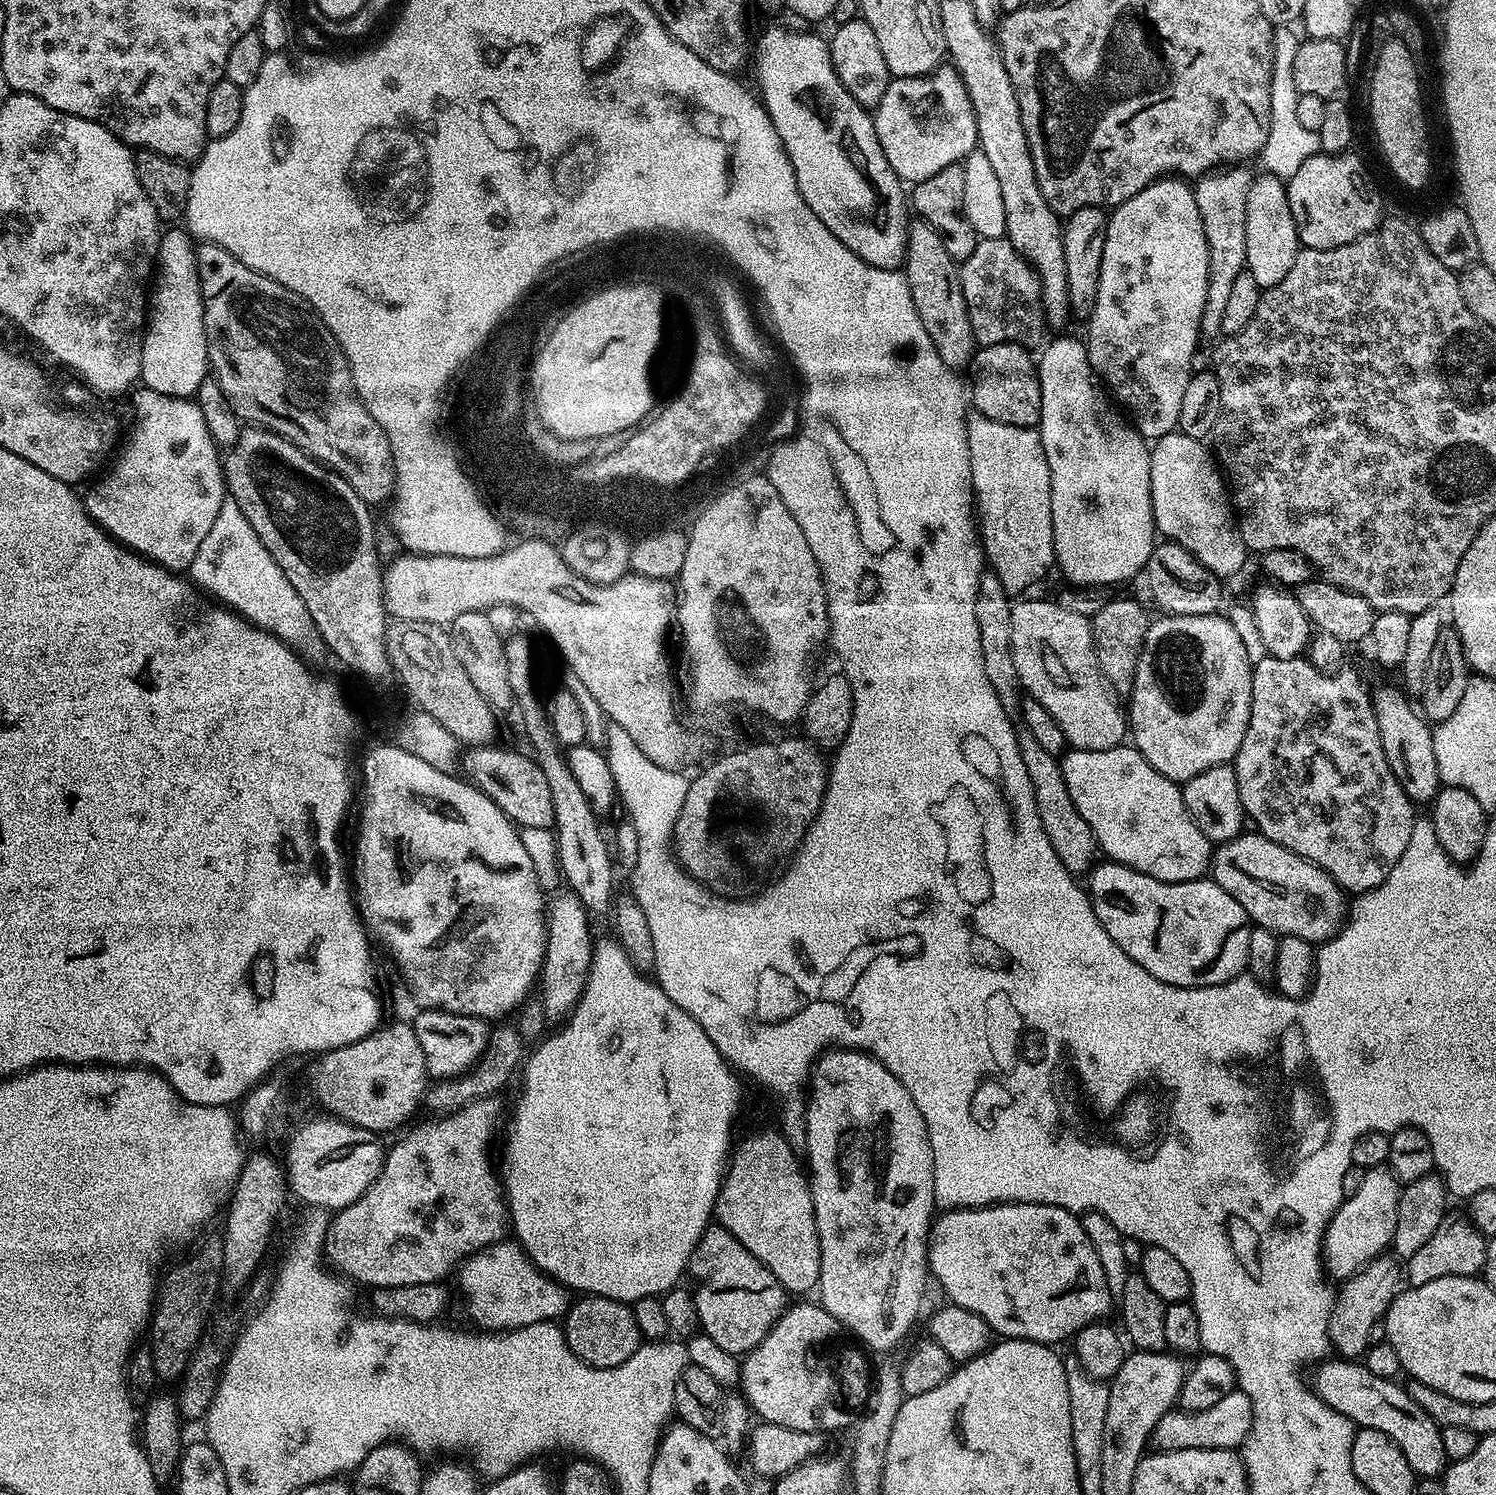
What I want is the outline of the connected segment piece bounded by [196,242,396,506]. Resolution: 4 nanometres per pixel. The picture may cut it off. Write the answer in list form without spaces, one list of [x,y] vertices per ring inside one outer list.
[[[207,242],[201,243],[196,250],[196,261],[198,262],[200,289],[204,299],[204,329],[208,339],[208,363],[224,393],[228,396],[228,401],[231,402],[236,415],[240,417],[241,421],[267,428],[268,431],[275,432],[277,436],[294,442],[294,446],[298,446],[309,456],[328,465],[333,471],[339,472],[350,482],[350,486],[354,486],[354,490],[364,499],[365,504],[375,506],[375,504],[382,503],[384,499],[385,503],[393,495],[396,487],[396,467],[390,450],[390,442],[386,438],[382,426],[378,426],[378,422],[374,422],[374,418],[357,396],[346,354],[338,347],[331,330],[321,322],[320,315],[305,302],[304,297],[294,294],[294,290],[286,290],[286,286],[282,286],[282,282],[274,282],[274,278],[246,266],[246,262],[234,258],[234,254],[230,254],[222,246]]]

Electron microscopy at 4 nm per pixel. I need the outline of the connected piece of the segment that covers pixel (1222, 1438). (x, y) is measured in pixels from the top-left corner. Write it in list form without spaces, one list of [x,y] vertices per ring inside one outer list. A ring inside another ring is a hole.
[[[1239,1390],[1226,1394],[1222,1402],[1210,1406],[1210,1410],[1167,1412],[1152,1431],[1150,1444],[1157,1452],[1174,1450],[1210,1450],[1211,1448],[1239,1449],[1248,1436],[1252,1425],[1252,1403],[1244,1392]]]

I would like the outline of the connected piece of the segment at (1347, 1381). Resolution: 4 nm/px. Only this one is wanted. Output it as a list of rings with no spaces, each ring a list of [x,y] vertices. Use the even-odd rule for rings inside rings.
[[[1329,1359],[1315,1369],[1316,1395],[1326,1402],[1326,1406],[1338,1410],[1338,1414],[1348,1417],[1360,1428],[1382,1430],[1382,1434],[1390,1437],[1402,1454],[1406,1454],[1406,1462],[1410,1462],[1417,1477],[1439,1477],[1450,1463],[1446,1446],[1442,1444],[1441,1427],[1430,1414],[1426,1414],[1426,1410],[1422,1410],[1422,1406],[1418,1406],[1418,1402],[1414,1402],[1414,1398],[1410,1398],[1407,1387],[1399,1388],[1396,1380],[1370,1374],[1368,1367],[1355,1359],[1335,1359]]]

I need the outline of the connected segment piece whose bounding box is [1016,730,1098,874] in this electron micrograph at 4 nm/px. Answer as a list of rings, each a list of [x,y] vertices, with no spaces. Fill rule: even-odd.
[[[1027,730],[1017,731],[1016,741],[1022,754],[1022,762],[1026,765],[1026,774],[1030,774],[1030,786],[1034,786],[1034,798],[1040,821],[1046,830],[1046,838],[1050,838],[1050,846],[1054,846],[1054,854],[1058,854],[1067,872],[1079,874],[1085,871],[1084,873],[1087,873],[1097,863],[1098,845],[1086,818],[1078,814],[1066,790],[1060,760],[1051,756],[1046,750],[1042,750],[1042,746],[1038,746],[1038,738],[1034,738],[1034,734],[1030,734]]]

